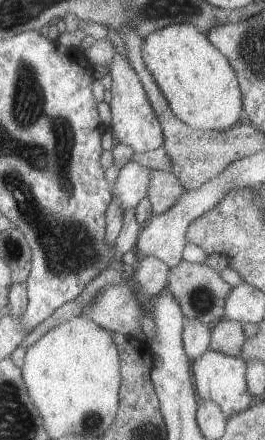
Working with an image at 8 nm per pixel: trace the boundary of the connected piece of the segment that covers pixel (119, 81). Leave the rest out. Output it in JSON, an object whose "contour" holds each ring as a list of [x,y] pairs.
{"contour":[[[115,52],[108,71],[112,79],[110,91],[112,92],[112,122],[109,130],[112,130],[117,136],[119,142],[133,148],[135,152],[156,151],[166,144],[166,135],[161,120],[155,113],[153,106],[150,104],[146,88],[143,87],[142,80],[135,68],[131,65],[128,58],[123,54]]]}

